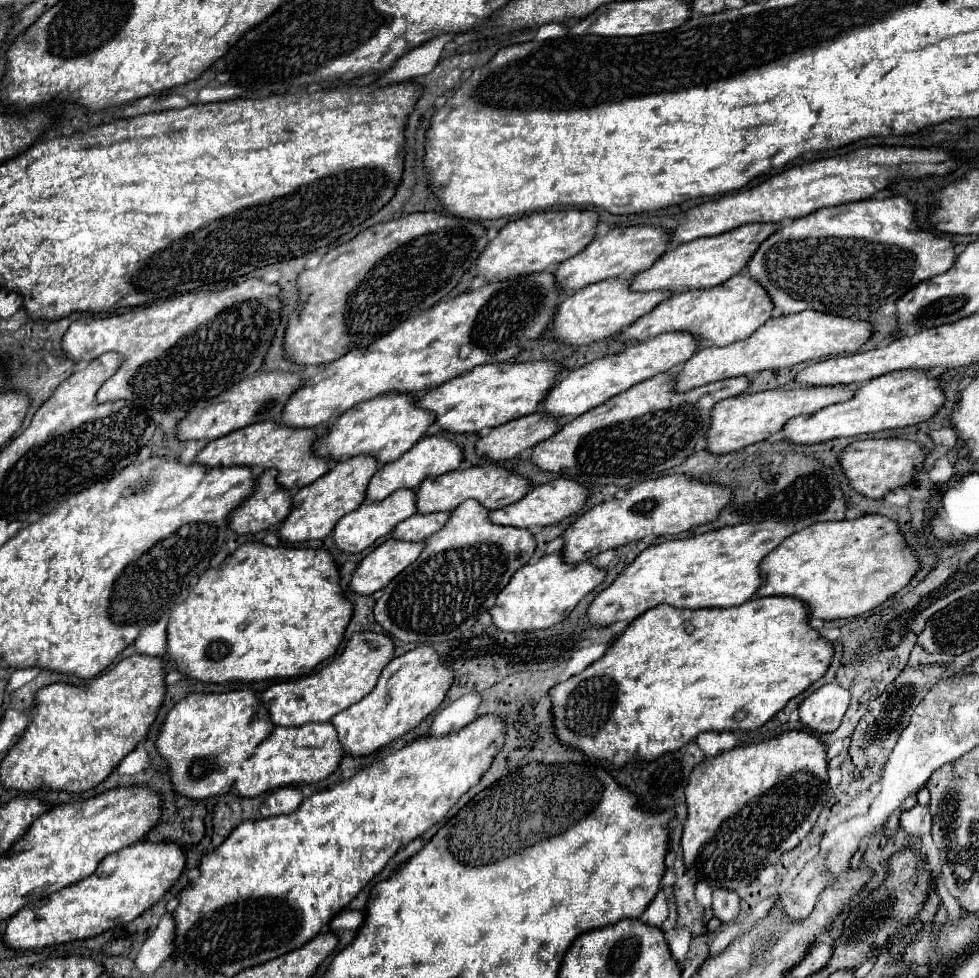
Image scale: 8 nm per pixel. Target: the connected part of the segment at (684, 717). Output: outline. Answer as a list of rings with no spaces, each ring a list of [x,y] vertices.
[[[760,597],[760,599],[752,599],[738,607],[730,607],[730,609],[674,609],[672,605],[658,605],[650,611],[646,611],[644,615],[640,615],[638,619],[634,619],[634,623],[616,639],[616,643],[606,651],[606,655],[602,659],[592,663],[580,675],[574,675],[572,679],[558,683],[550,691],[550,697],[554,703],[552,711],[554,711],[556,733],[558,733],[560,741],[564,741],[566,745],[578,747],[580,751],[584,751],[590,757],[606,759],[606,761],[614,763],[616,767],[622,767],[622,765],[634,763],[634,761],[654,761],[662,753],[680,749],[682,745],[686,745],[690,739],[696,739],[698,733],[704,733],[704,731],[724,731],[724,729],[726,731],[738,731],[738,729],[752,731],[752,729],[762,727],[780,709],[784,709],[784,705],[790,699],[804,693],[814,681],[818,681],[826,675],[832,655],[834,655],[832,643],[808,625],[806,607],[800,601],[794,601],[794,597]]]

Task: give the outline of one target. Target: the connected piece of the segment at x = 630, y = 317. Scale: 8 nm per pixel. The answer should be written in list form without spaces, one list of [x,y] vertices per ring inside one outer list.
[[[618,277],[618,279],[598,281],[584,289],[578,289],[574,295],[566,297],[560,303],[558,313],[554,317],[554,333],[552,335],[558,341],[568,343],[568,345],[588,345],[588,343],[594,343],[594,341],[600,341],[600,339],[620,333],[624,327],[638,321],[642,315],[652,311],[658,303],[662,303],[668,297],[672,297],[670,291],[662,291],[662,293],[632,291],[630,279]]]

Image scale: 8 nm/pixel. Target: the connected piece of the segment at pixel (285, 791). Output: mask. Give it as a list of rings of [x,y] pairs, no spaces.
[[[280,787],[280,789],[266,795],[264,803],[260,805],[260,813],[262,813],[262,817],[294,813],[300,807],[302,799],[304,799],[304,795],[302,795],[300,789],[296,789],[296,787]]]

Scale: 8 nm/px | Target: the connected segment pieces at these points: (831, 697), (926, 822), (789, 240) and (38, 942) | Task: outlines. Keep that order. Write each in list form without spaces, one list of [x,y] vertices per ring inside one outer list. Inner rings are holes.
[[[830,683],[814,691],[798,707],[800,721],[814,731],[834,731],[838,729],[850,703],[850,693],[838,683]]]
[[[916,805],[908,811],[902,813],[900,817],[900,827],[904,831],[908,831],[910,835],[930,835],[932,829],[932,817],[930,817],[930,809],[924,805]]]
[[[902,195],[884,199],[872,197],[838,207],[818,209],[806,217],[782,223],[782,227],[758,247],[746,271],[770,293],[774,305],[784,313],[814,309],[820,313],[868,319],[880,305],[896,303],[918,283],[948,271],[956,261],[952,239],[922,229],[916,223],[914,213],[914,203]]]
[[[138,841],[132,847],[108,855],[94,875],[20,909],[6,925],[4,943],[14,949],[40,949],[96,937],[108,929],[126,925],[164,897],[182,875],[184,865],[186,857],[182,857],[182,851],[172,841]]]

